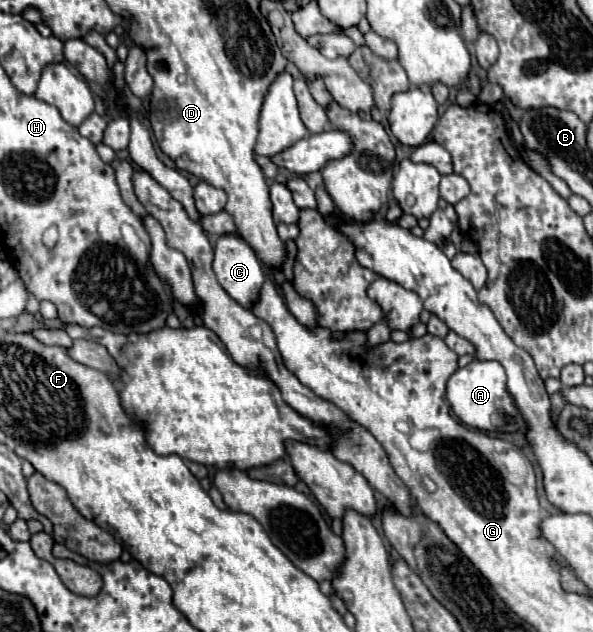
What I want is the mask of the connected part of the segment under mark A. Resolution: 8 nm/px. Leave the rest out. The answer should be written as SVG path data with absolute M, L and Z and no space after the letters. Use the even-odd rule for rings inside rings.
M474 359L464 369L458 369L446 385L446 397L456 417L474 429L490 433L516 433L526 429L526 421L518 411L512 395L506 389L506 373L500 363Z

